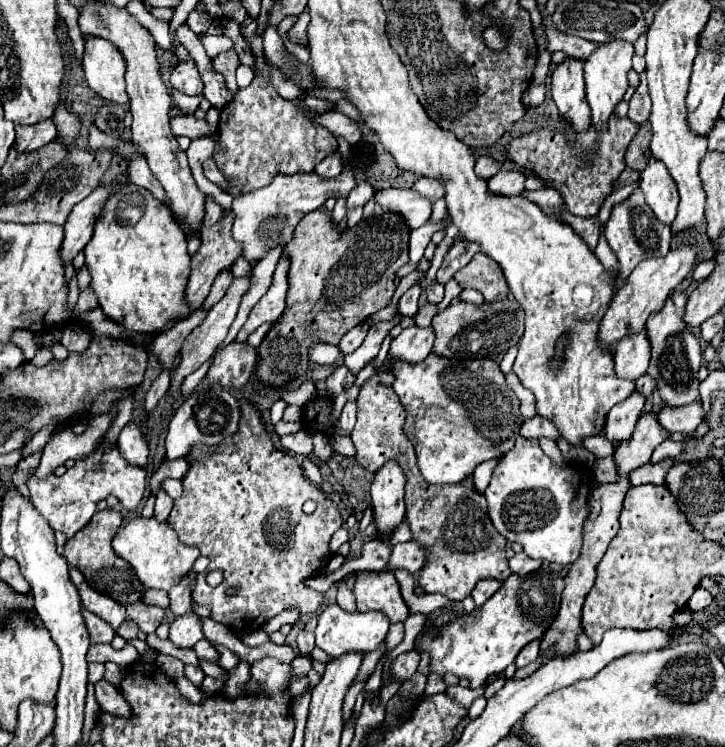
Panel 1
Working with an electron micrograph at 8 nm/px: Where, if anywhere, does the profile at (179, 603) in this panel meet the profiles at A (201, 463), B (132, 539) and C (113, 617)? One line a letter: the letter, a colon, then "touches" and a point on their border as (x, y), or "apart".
A: touches (191, 596)
B: touches (178, 582)
C: apart

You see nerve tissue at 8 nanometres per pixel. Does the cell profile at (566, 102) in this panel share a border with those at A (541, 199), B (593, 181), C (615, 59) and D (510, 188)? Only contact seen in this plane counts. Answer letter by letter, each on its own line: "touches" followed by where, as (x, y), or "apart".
A: apart
B: touches (584, 131)
C: touches (585, 94)
D: apart

